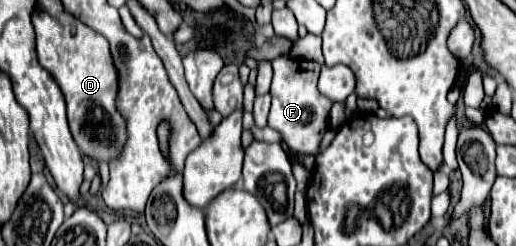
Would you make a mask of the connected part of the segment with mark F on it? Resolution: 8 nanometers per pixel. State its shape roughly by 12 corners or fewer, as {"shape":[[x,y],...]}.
{"shape":[[273,60],[267,126],[317,154],[331,100],[319,63]]}

